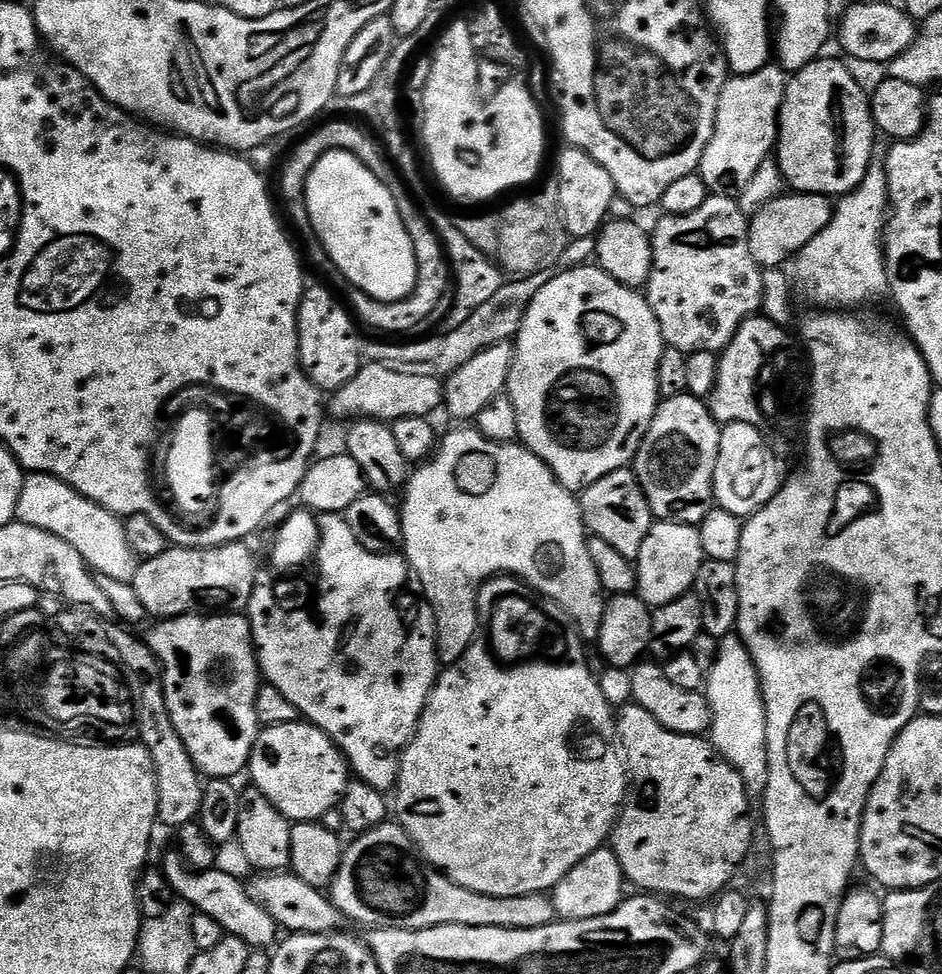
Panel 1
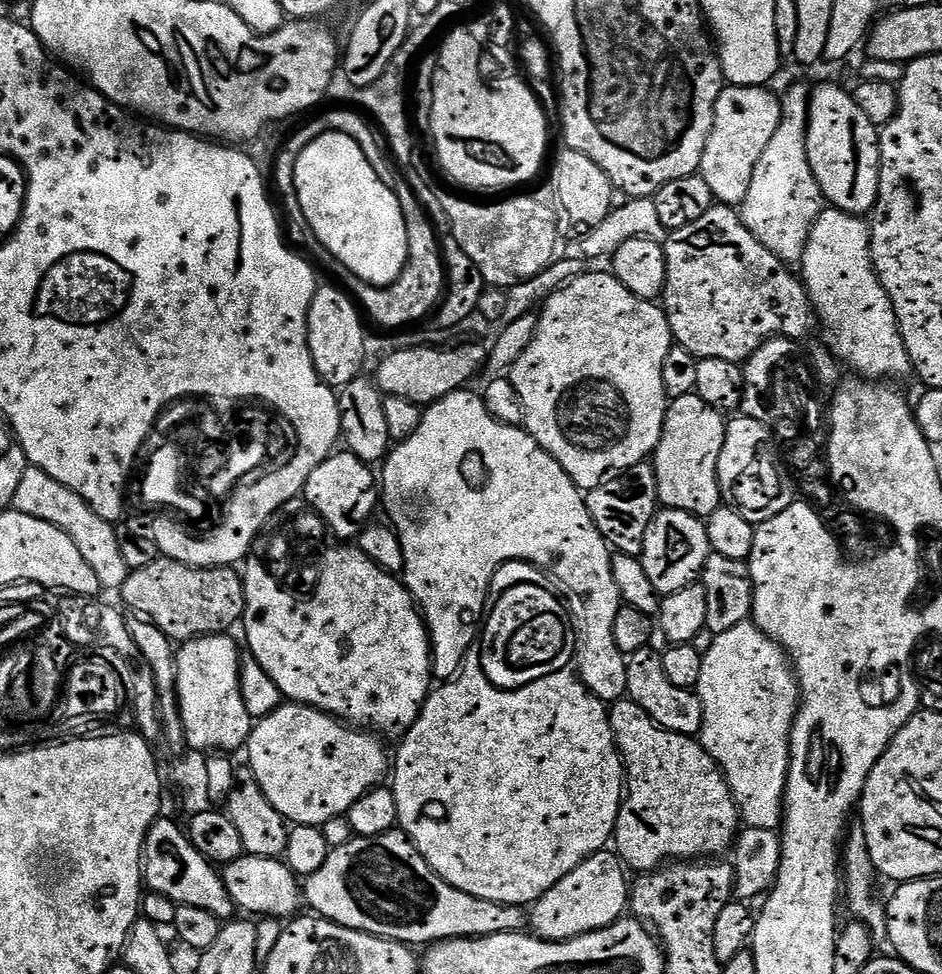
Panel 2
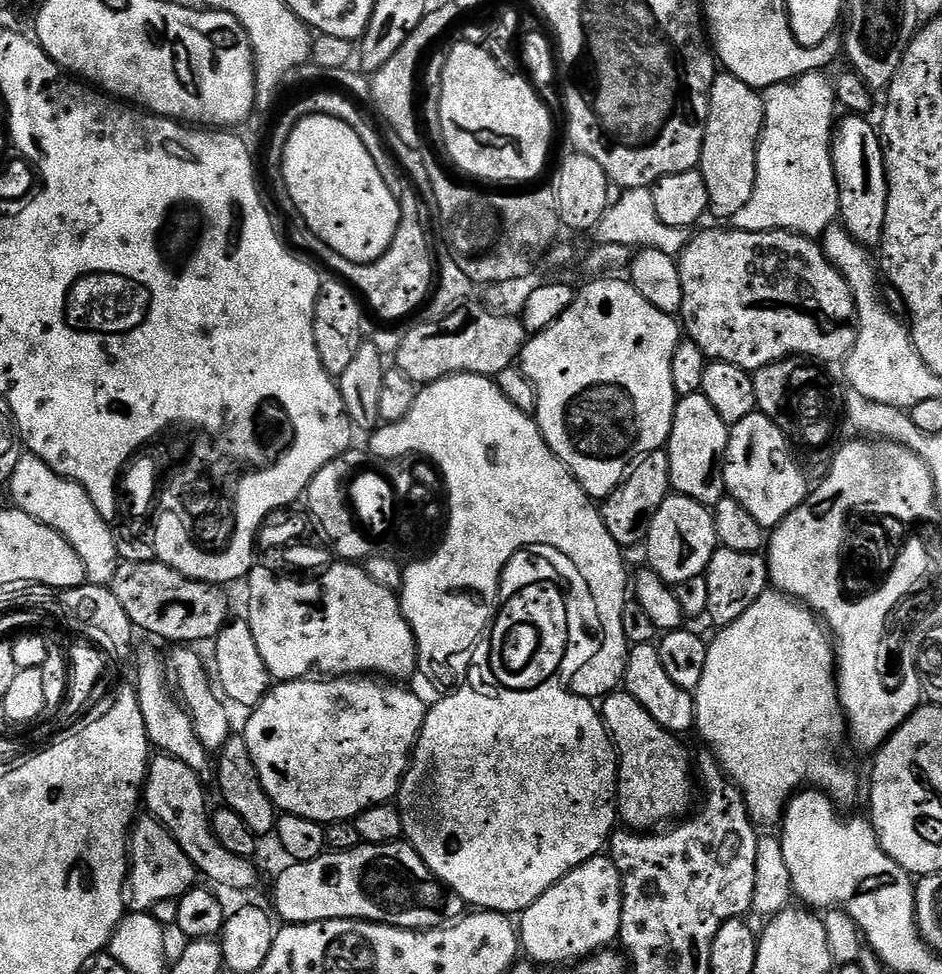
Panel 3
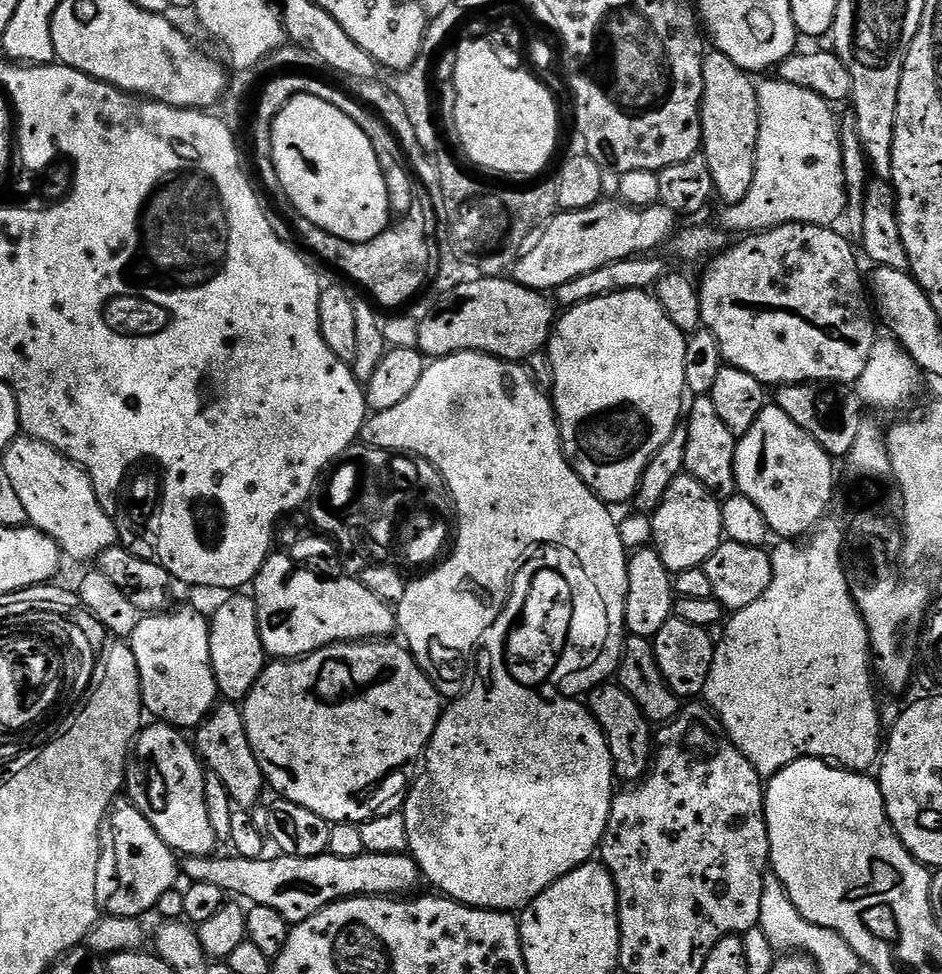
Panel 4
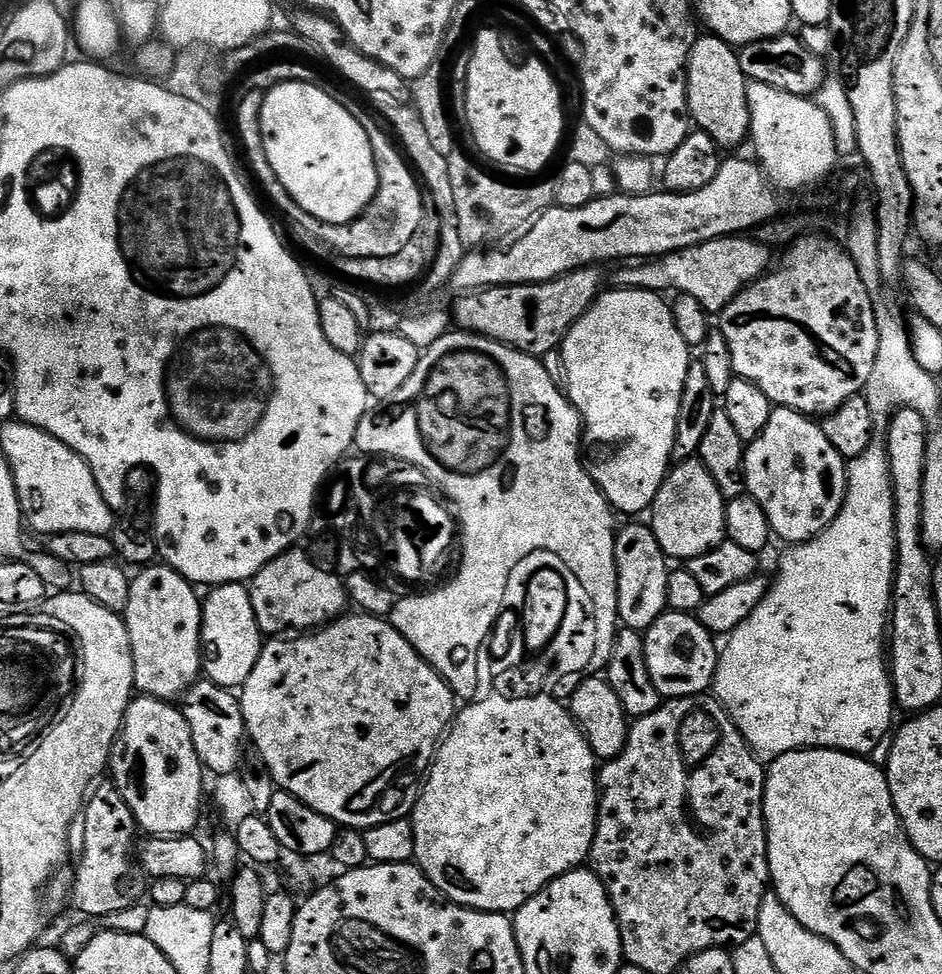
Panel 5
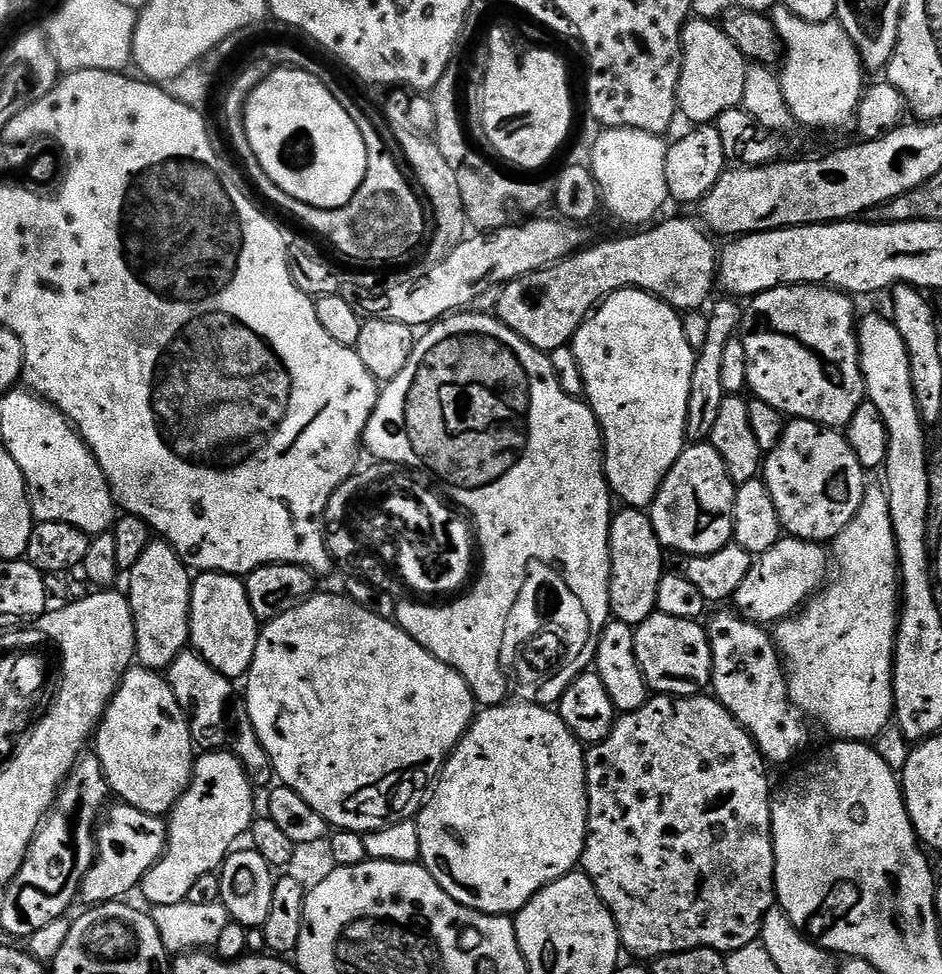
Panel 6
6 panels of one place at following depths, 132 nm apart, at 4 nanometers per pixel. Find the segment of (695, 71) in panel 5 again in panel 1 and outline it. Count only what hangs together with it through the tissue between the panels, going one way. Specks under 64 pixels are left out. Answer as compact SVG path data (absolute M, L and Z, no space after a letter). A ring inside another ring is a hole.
M769 62L756 73L733 75L724 83L718 98L714 134L698 169L709 193L735 197L748 185L750 178L758 174L758 166L773 155L780 131L780 107L789 79L789 73L779 63Z

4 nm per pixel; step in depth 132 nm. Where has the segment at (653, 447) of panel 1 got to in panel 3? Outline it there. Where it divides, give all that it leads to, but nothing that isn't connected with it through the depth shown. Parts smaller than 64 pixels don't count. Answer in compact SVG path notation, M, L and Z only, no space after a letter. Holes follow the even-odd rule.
M701 391L677 399L666 451L670 458L672 488L681 496L694 498L705 506L714 506L726 495L724 455L728 453L730 426L718 418L714 406Z

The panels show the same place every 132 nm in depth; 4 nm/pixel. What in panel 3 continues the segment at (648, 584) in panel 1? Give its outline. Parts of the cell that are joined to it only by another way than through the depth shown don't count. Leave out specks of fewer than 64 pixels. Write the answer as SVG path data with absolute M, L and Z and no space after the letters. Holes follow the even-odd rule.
M670 494L662 502L662 506L658 506L658 514L654 514L648 527L647 563L668 584L675 586L690 578L702 576L717 547L712 513L705 505L689 496Z

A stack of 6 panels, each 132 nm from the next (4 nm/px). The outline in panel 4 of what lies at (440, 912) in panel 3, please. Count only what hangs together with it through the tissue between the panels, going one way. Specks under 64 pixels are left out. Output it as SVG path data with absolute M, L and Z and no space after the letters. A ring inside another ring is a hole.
M364 852L354 858L329 854L298 858L276 854L273 860L251 860L235 854L230 857L220 855L187 857L182 864L183 875L189 876L187 879L193 884L210 882L210 886L218 886L226 894L232 895L233 892L241 896L236 897L241 901L249 900L249 905L270 906L270 910L278 910L278 914L282 914L282 918L292 926L318 914L335 900L348 900L351 896L400 898L415 893L415 888L422 884L420 868L408 854L395 856Z

